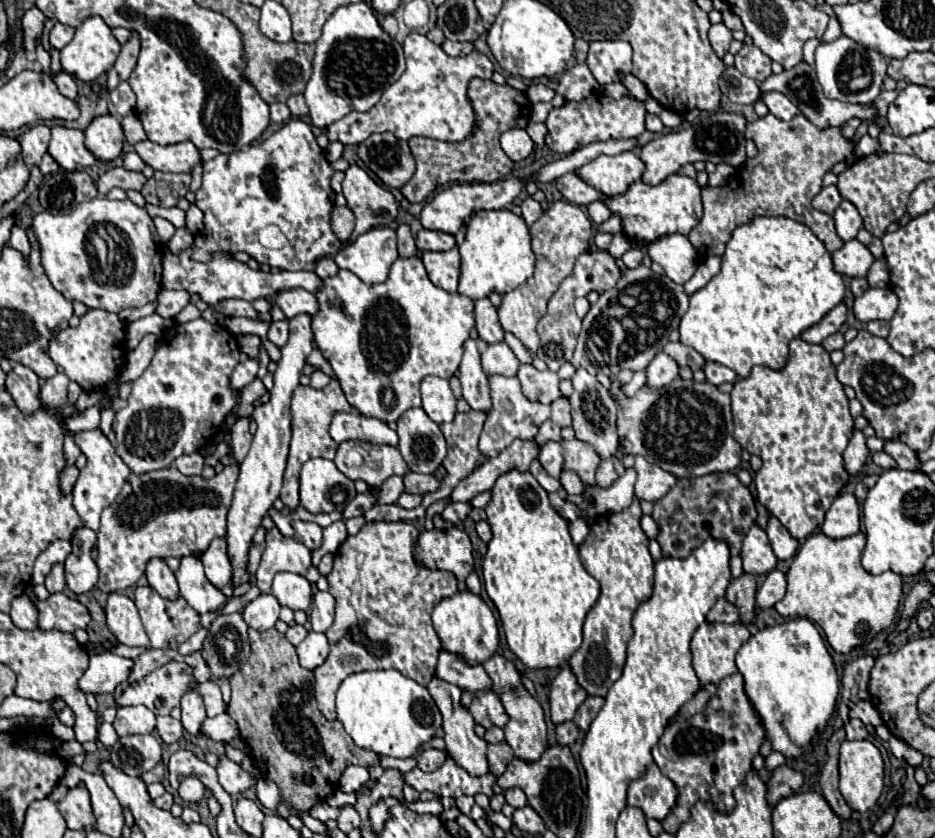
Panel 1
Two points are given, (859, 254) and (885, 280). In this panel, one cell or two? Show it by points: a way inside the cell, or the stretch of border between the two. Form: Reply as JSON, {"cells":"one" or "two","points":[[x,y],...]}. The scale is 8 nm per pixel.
{"cells":"two","points":[[866,277],[868,271],[871,269],[871,266],[873,265],[873,262],[875,262],[876,259]]}

